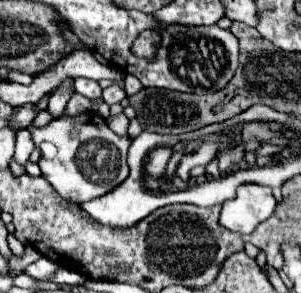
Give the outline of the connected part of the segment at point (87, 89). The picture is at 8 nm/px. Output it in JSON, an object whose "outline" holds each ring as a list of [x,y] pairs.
{"outline":[[[77,78],[75,80],[75,88],[79,94],[83,94],[89,100],[97,100],[101,96],[101,86],[95,80],[87,80],[87,78]]]}

